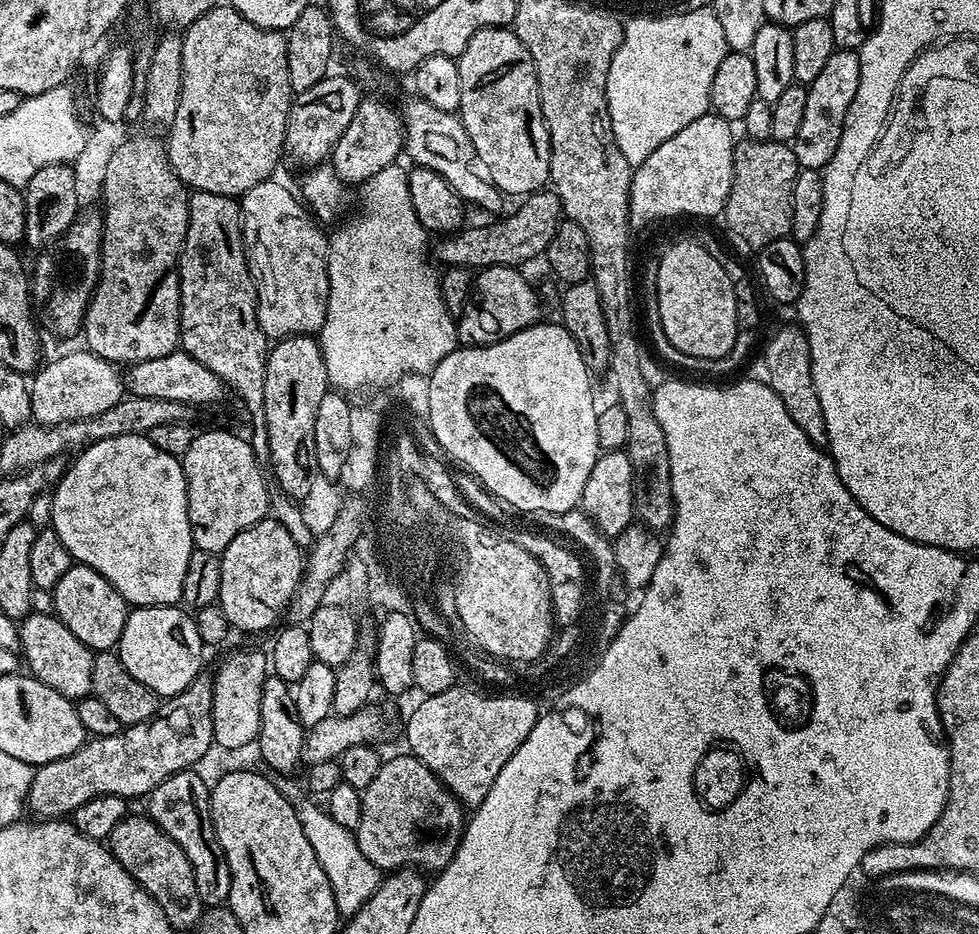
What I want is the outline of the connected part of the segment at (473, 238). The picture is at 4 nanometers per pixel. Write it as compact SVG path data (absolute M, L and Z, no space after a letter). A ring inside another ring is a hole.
M541 189L525 197L507 219L480 226L464 226L449 233L437 245L433 245L433 257L441 265L469 270L493 268L496 265L521 267L547 251L562 219L560 200L555 191ZM470 226L470 227L469 227ZM439 259L439 260L438 260Z

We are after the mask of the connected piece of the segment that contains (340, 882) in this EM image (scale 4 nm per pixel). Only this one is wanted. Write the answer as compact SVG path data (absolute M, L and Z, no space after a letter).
M297 799L295 806L298 822L302 822L302 831L306 833L306 838L310 838L310 846L314 846L314 854L318 854L318 862L322 862L322 870L326 870L326 878L330 878L330 890L334 890L336 909L339 910L341 917L352 916L374 894L374 890L382 879L381 869L376 868L374 862L370 862L366 854L362 854L362 850L358 850L358 842L353 829L334 822L334 818L330 818L330 814L321 805L319 808L312 800Z

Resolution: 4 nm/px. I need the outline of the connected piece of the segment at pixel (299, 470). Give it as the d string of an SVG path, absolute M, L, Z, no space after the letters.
M315 335L285 336L269 347L262 413L264 424L268 427L268 456L272 459L272 472L276 475L275 487L298 501L308 493L310 482L318 475L314 418L318 418L318 405L329 390L326 362Z

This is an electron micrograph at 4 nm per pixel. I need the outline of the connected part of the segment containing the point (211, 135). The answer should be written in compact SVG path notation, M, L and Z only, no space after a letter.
M217 6L212 8L202 18L188 25L183 33L182 42L182 98L178 98L178 114L174 114L174 122L167 129L166 147L168 160L172 169L178 174L180 181L189 189L210 194L222 194L239 198L250 191L258 182L273 179L276 167L280 164L280 156L285 155L284 135L288 125L288 112L292 108L294 93L290 86L290 74L286 66L286 36L283 31L274 28L260 28L254 22L247 20L242 13L231 6Z

